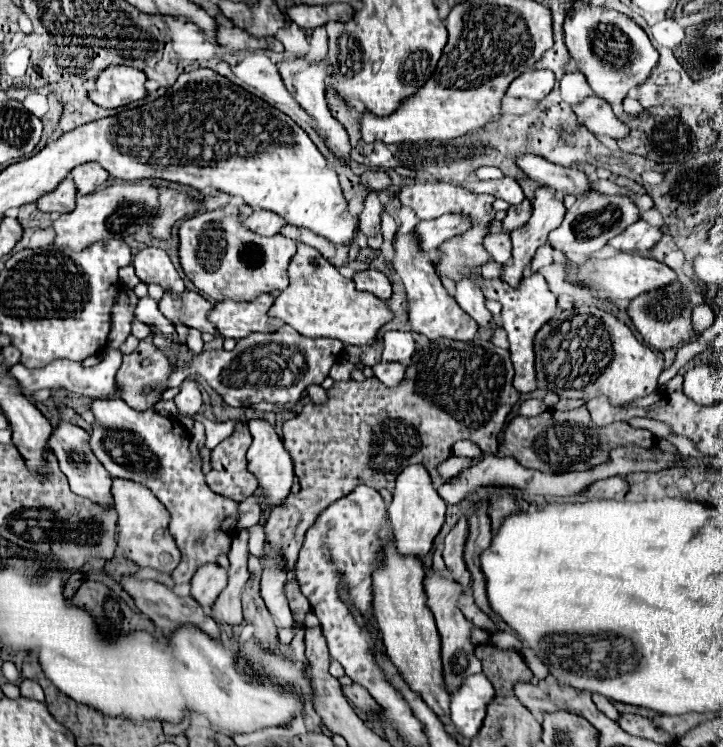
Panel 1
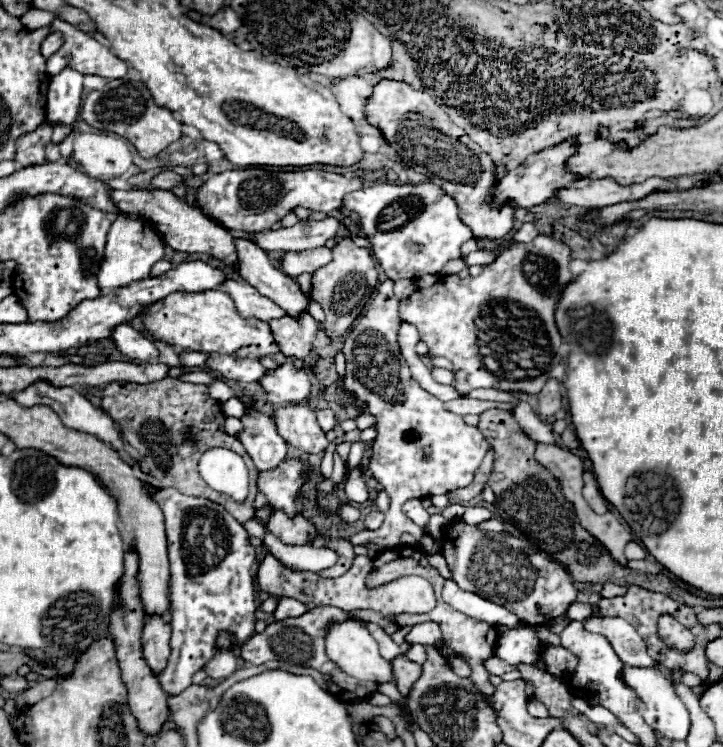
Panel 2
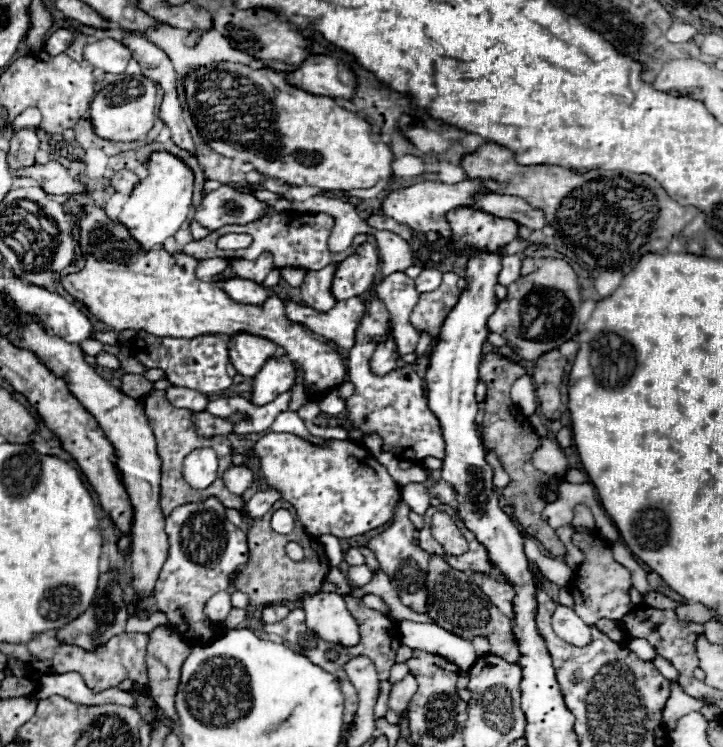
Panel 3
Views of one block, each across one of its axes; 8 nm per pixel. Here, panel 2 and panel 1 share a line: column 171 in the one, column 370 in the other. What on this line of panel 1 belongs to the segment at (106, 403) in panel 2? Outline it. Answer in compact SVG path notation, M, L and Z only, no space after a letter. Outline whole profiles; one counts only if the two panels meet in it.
M450 338L430 340L428 348L420 348L414 352L410 366L406 368L404 380L390 388L378 382L376 378L366 378L362 382L354 380L336 380L328 390L326 404L308 402L296 418L284 422L284 446L290 452L294 474L300 480L302 490L290 496L284 508L274 508L264 524L266 544L264 556L278 546L284 558L284 570L294 570L298 560L298 552L308 528L316 522L316 518L326 510L332 502L346 496L354 486L366 484L370 488L394 488L394 478L402 472L402 468L412 462L422 462L434 482L434 488L444 486L450 478L442 478L436 470L438 464L452 458L452 444L458 440L474 442L482 454L496 454L498 438L504 428L506 416L512 406L520 400L520 392L512 386L514 368L510 362L510 352L494 346L492 342L484 342L474 338L472 342L460 342Z

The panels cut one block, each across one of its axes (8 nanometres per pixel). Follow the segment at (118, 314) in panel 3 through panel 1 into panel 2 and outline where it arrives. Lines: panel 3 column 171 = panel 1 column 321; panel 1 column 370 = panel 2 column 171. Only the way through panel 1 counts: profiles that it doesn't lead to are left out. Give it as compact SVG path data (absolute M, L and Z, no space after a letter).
M222 290L176 292L146 308L146 328L162 342L184 350L218 352L240 358L262 358L280 352L268 322L258 318L240 318L230 294Z

